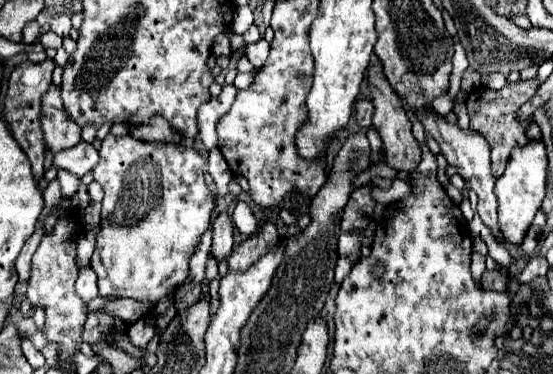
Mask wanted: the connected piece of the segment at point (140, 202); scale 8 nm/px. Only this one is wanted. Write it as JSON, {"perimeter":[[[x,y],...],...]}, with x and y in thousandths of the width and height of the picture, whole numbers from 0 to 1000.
{"perimeter":[[[192,364],[181,396],[181,433],[166,449],[170,487],[188,503],[181,615],[163,717],[177,738],[177,775],[188,797],[239,797],[282,818],[307,781],[325,770],[344,733],[344,690],[354,679],[365,626],[380,604],[387,524],[369,492],[373,428],[351,401],[325,385],[253,380],[239,364]]]}

